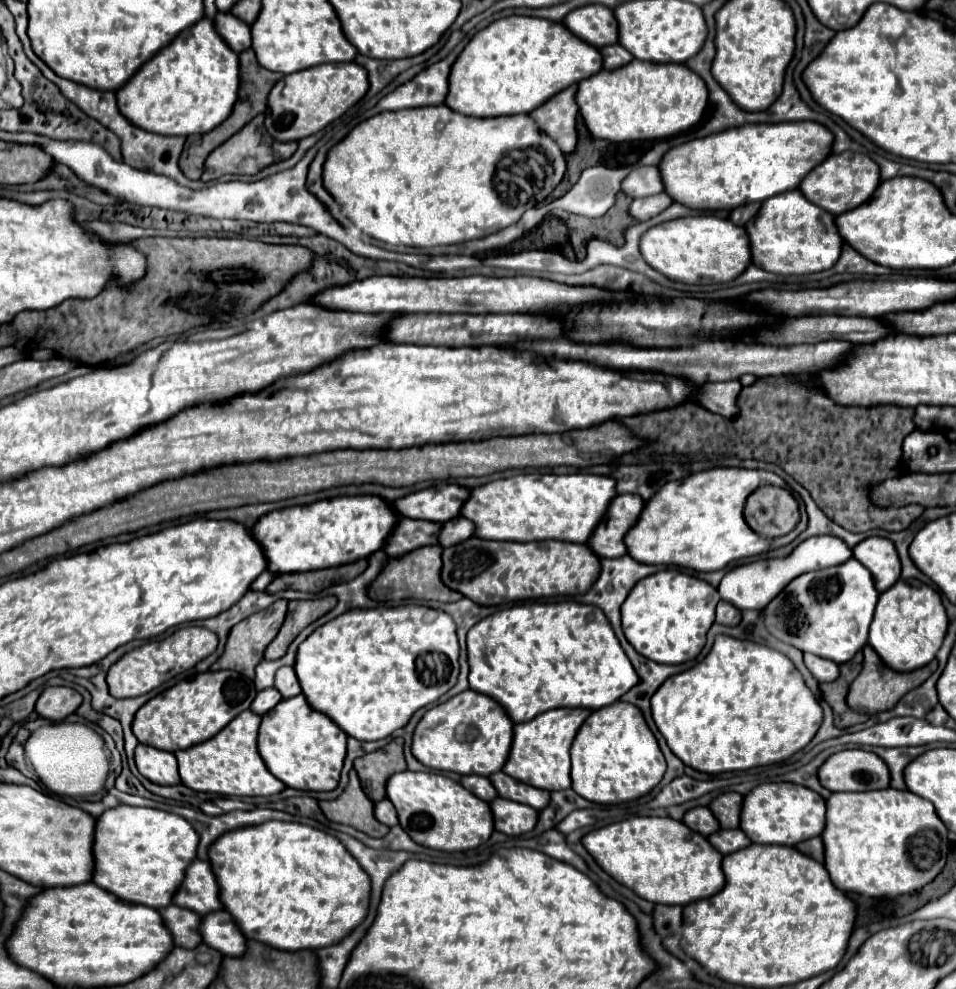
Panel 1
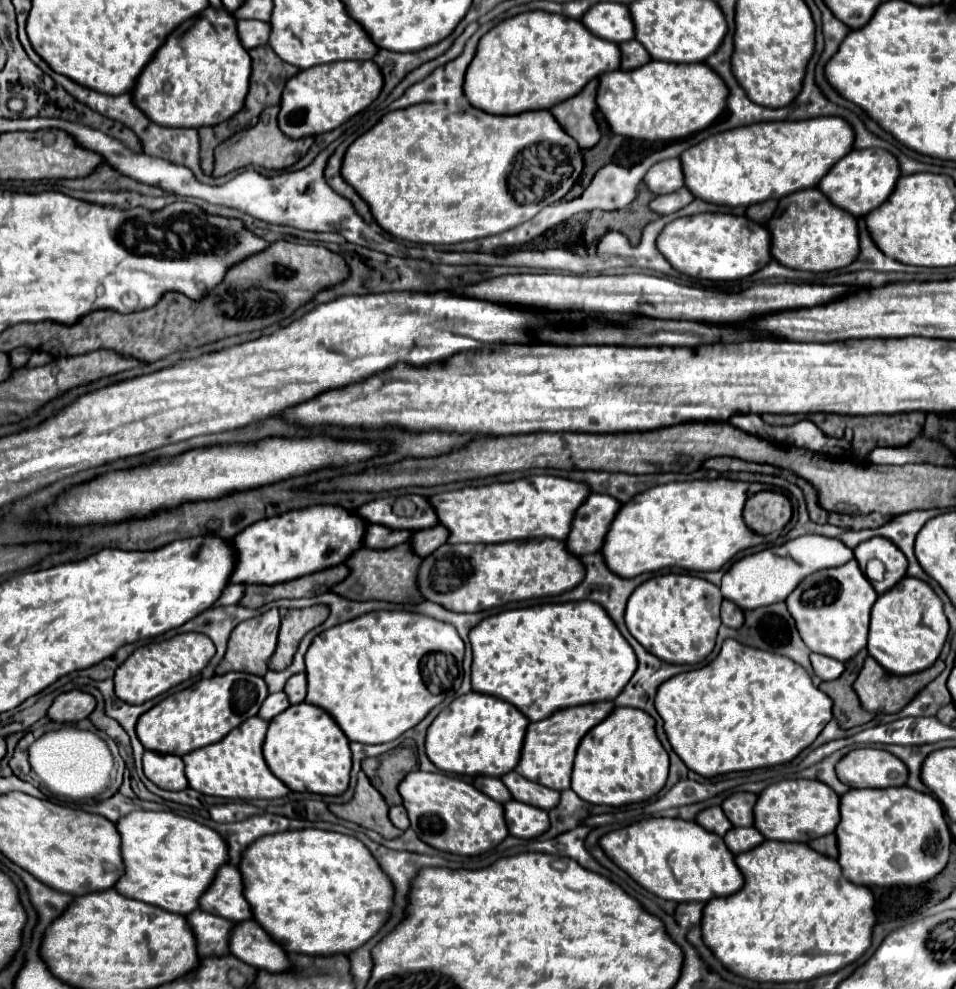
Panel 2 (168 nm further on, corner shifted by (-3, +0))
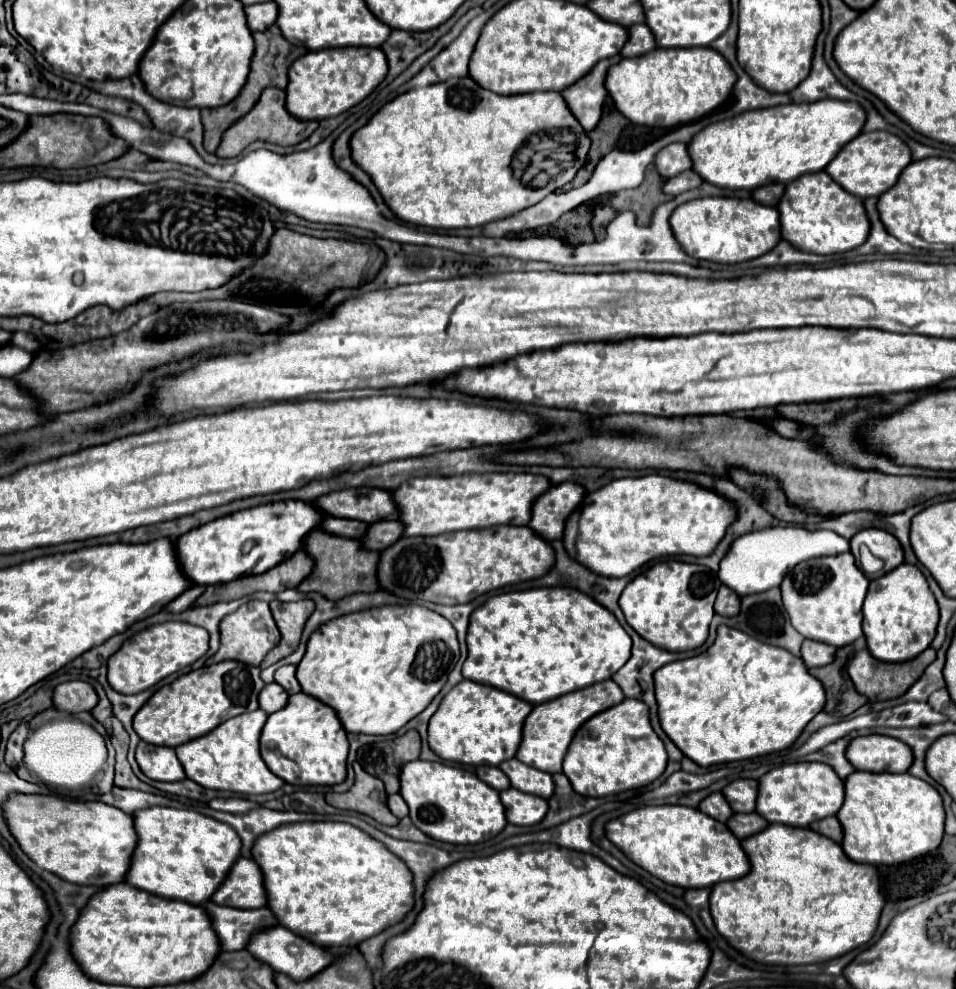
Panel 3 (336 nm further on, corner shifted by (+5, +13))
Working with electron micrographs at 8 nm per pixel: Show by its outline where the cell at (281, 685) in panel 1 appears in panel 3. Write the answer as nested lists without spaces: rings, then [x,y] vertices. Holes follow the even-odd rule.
[[[280,666],[276,670],[276,682],[288,692],[288,694],[296,694],[300,692],[300,684],[296,680],[296,666]]]

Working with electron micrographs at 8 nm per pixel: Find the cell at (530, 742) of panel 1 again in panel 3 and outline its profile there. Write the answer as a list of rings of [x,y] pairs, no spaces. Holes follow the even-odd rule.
[[[604,680],[598,684],[592,684],[584,690],[576,690],[570,694],[564,694],[560,698],[554,698],[552,702],[544,702],[540,706],[534,706],[532,712],[524,720],[524,730],[522,730],[522,744],[516,752],[516,758],[532,768],[544,770],[548,774],[562,772],[562,760],[566,754],[566,748],[574,736],[574,732],[594,714],[618,704],[624,700],[624,694],[620,692],[620,686],[614,684],[612,680]]]

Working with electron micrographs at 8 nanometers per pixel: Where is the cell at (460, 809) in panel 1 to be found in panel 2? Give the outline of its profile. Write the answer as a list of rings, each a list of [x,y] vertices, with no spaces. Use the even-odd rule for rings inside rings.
[[[412,771],[400,783],[398,791],[402,795],[402,805],[408,811],[412,829],[424,843],[440,851],[472,857],[494,849],[508,835],[508,827],[504,825],[504,807],[478,791],[474,785],[460,779],[444,773]]]

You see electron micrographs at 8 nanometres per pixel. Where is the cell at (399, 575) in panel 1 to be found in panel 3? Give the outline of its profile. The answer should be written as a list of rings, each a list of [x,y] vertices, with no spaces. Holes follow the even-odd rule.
[[[312,532],[312,540],[308,540],[308,554],[314,556],[316,568],[312,576],[308,576],[298,590],[302,592],[320,592],[330,600],[340,600],[348,594],[356,592],[376,592],[380,590],[378,582],[378,564],[380,552],[364,548],[364,544],[356,538],[342,538],[330,532]]]

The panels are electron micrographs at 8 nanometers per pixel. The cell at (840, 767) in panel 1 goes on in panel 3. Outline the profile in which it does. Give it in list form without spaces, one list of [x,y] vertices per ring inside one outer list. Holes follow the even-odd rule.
[[[858,736],[846,748],[846,758],[854,770],[906,772],[912,764],[912,750],[890,736]]]

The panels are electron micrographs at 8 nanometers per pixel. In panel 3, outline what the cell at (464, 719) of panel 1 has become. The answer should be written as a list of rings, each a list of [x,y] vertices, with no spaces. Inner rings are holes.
[[[458,682],[440,702],[438,710],[428,724],[428,744],[442,760],[458,764],[492,764],[514,758],[520,740],[522,724],[532,706],[504,690],[494,686],[482,686],[478,682]]]

